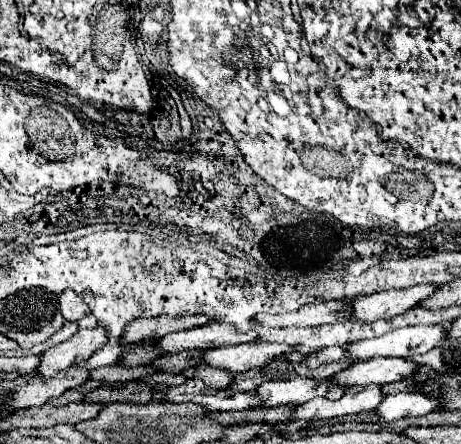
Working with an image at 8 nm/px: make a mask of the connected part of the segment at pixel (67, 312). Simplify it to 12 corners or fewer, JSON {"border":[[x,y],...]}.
{"border":[[73,290],[59,296],[65,320],[81,320],[89,306]]}

